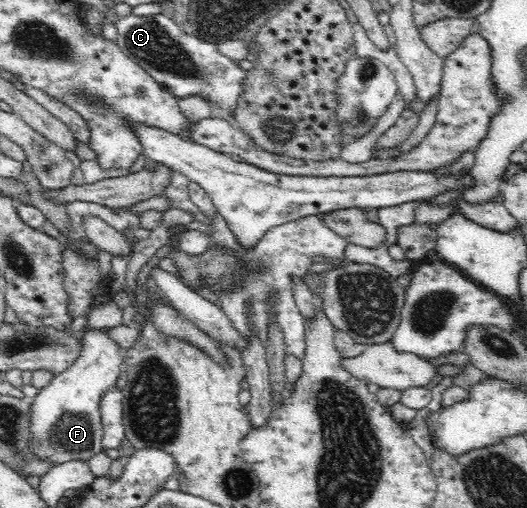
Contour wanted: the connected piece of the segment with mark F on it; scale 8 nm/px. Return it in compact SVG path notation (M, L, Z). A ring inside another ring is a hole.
M88 331L81 341L85 345L83 356L69 370L54 374L51 385L42 388L31 404L30 431L33 441L30 450L48 469L56 463L64 463L64 459L88 461L90 453L102 453L100 400L102 394L116 384L120 373L116 369L120 346L104 332Z

